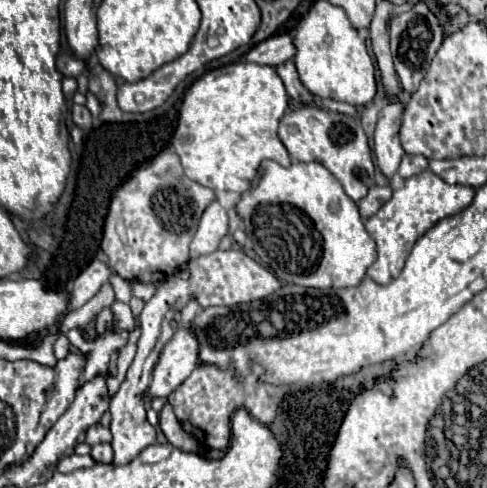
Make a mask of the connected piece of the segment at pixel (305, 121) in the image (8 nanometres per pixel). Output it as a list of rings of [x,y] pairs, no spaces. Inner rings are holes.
[[[300,106],[300,108],[288,110],[280,118],[278,138],[286,146],[292,160],[324,164],[338,178],[338,182],[344,186],[346,194],[354,202],[362,200],[368,194],[368,188],[374,182],[374,164],[370,156],[368,138],[356,118],[340,112],[320,110],[316,106]],[[334,132],[336,132],[336,138],[332,138]]]

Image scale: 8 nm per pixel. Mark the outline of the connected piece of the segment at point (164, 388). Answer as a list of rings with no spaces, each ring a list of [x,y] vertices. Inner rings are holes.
[[[192,326],[180,328],[168,340],[160,354],[160,362],[154,368],[154,378],[148,388],[148,396],[168,398],[196,368],[198,364],[200,342],[196,342],[196,334],[192,334]]]

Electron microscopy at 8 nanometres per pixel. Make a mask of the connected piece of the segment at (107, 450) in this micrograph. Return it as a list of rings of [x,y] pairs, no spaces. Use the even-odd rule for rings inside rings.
[[[96,444],[96,446],[92,446],[92,458],[96,462],[110,464],[112,462],[112,446],[110,444]]]

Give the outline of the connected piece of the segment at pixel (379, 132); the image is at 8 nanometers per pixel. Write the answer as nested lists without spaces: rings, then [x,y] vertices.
[[[394,98],[380,112],[380,120],[374,132],[376,162],[386,178],[392,178],[398,172],[400,160],[404,156],[404,150],[398,140],[400,122],[402,122],[402,106],[400,106],[400,100]]]

